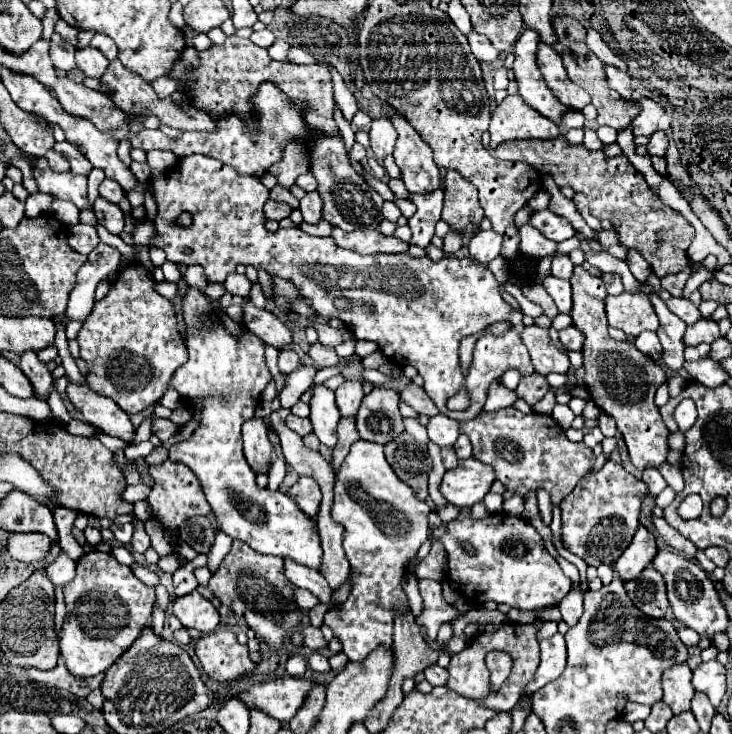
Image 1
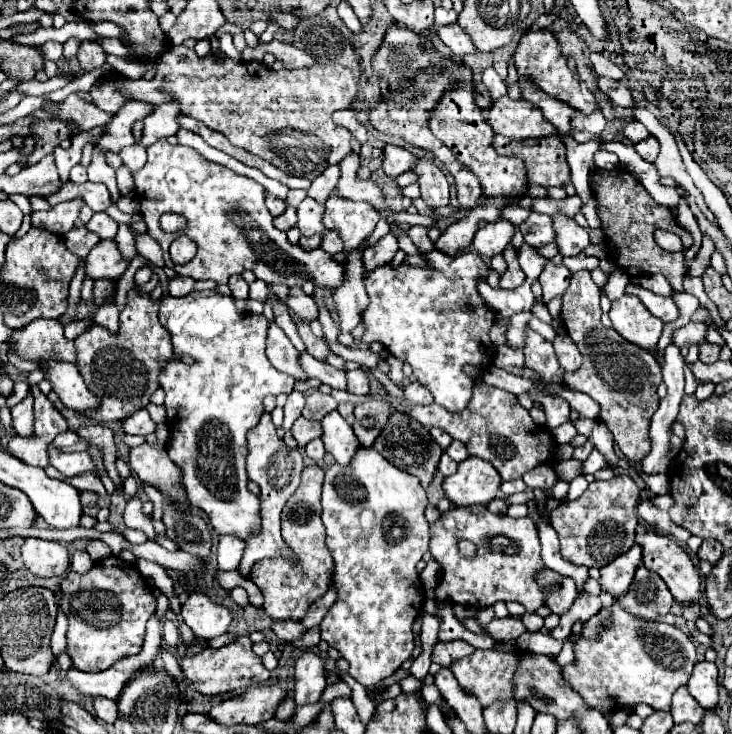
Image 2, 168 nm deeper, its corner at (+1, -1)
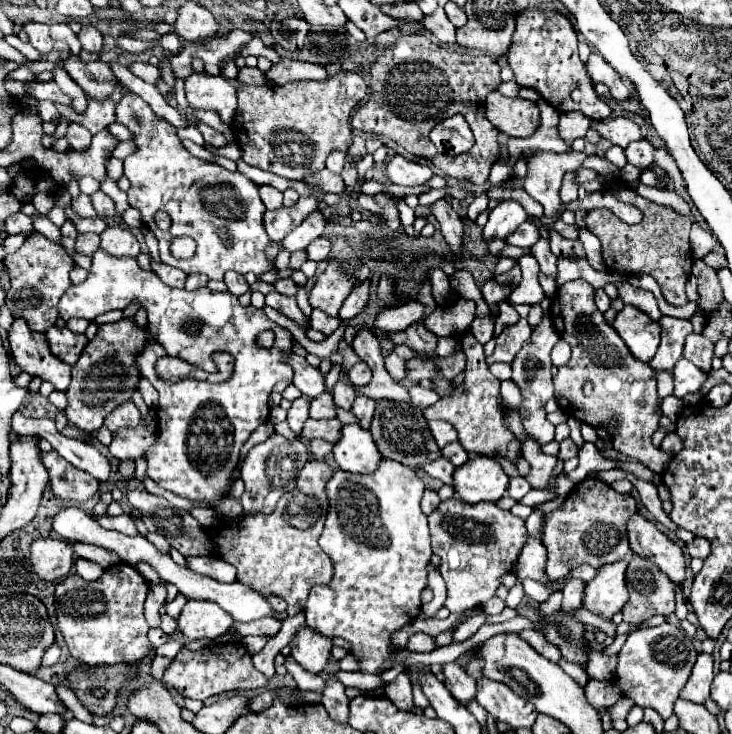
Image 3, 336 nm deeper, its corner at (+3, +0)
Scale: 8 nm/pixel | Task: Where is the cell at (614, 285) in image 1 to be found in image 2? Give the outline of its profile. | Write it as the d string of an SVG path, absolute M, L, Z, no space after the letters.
M620 267L608 277L608 283L606 283L606 295L610 301L616 301L620 299L624 293L626 293L626 285L628 285L628 275L626 271L622 271Z

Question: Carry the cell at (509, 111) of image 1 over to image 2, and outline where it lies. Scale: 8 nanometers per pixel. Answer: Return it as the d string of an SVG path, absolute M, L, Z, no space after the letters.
M508 95L492 103L488 123L492 125L494 133L518 141L530 137L548 137L556 133L556 127L542 117L538 107L524 99L514 101Z

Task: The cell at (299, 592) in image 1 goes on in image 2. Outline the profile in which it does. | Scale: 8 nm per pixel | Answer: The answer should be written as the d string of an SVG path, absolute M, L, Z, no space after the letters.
M318 465L306 467L302 471L300 487L294 491L294 495L288 499L282 511L282 537L286 545L296 553L298 565L292 565L288 559L282 559L282 557L262 559L254 563L252 581L260 587L264 595L264 607L262 607L264 613L274 621L286 621L286 619L300 621L308 613L308 607L320 595L324 595L330 585L334 561L326 547L324 525L320 519L322 517L322 505L320 505L322 481L324 481L324 471Z

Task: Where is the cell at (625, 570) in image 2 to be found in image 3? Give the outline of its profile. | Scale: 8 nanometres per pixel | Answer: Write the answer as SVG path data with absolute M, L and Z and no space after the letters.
M626 560L604 564L598 568L598 574L586 582L582 606L600 618L612 618L622 610L628 600L628 590L624 582Z

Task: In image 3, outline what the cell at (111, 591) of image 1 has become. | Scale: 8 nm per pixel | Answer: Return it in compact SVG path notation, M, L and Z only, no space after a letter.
M120 562L116 566L110 566L104 570L104 574L94 580L94 582L86 582L84 578L80 578L78 574L70 574L64 580L60 580L56 584L56 620L58 620L58 630L62 632L66 646L70 650L70 654L78 660L84 662L88 666L96 666L96 664L120 664L120 662L136 662L140 660L146 650L148 650L148 622L144 618L144 600L146 594L150 590L150 582L138 574L138 570L126 562Z

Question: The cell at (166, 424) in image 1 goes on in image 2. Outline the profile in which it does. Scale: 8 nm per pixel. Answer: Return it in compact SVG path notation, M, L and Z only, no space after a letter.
M140 409L124 419L124 431L128 435L150 435L156 433L156 423L150 419L146 409Z

